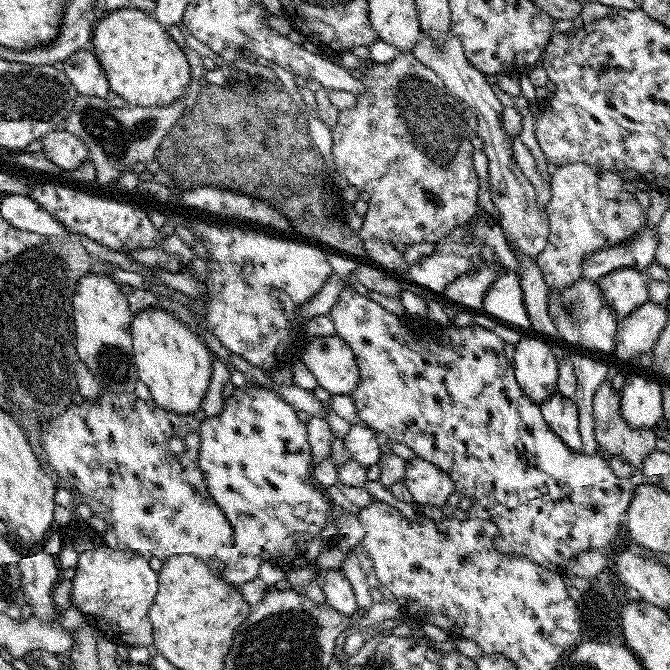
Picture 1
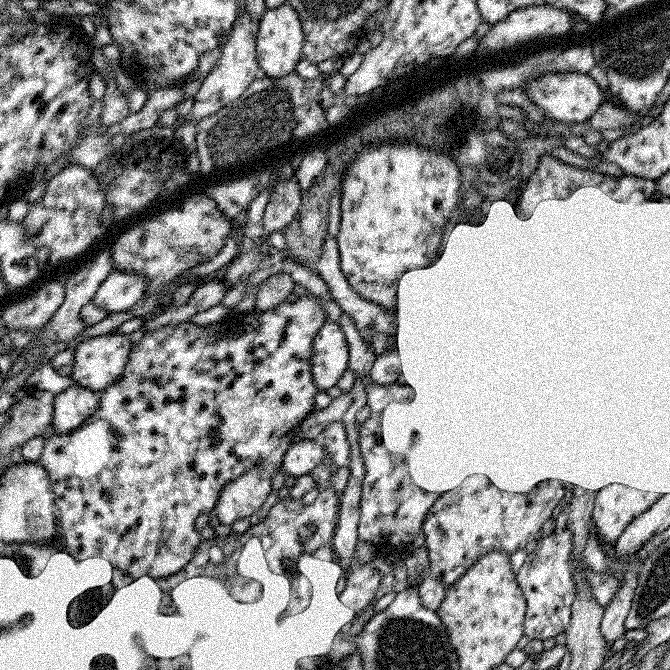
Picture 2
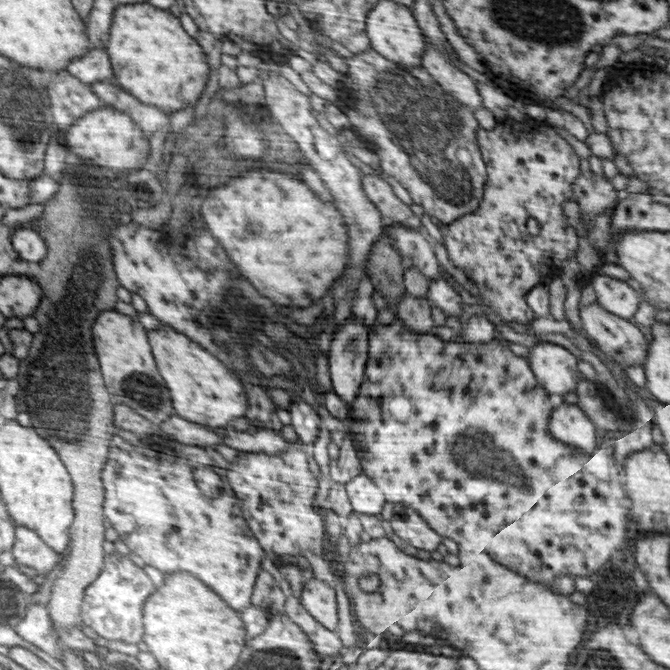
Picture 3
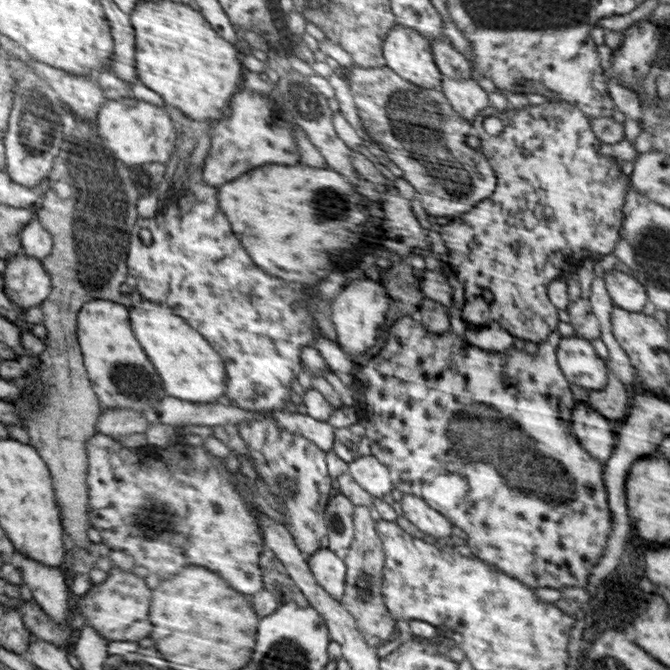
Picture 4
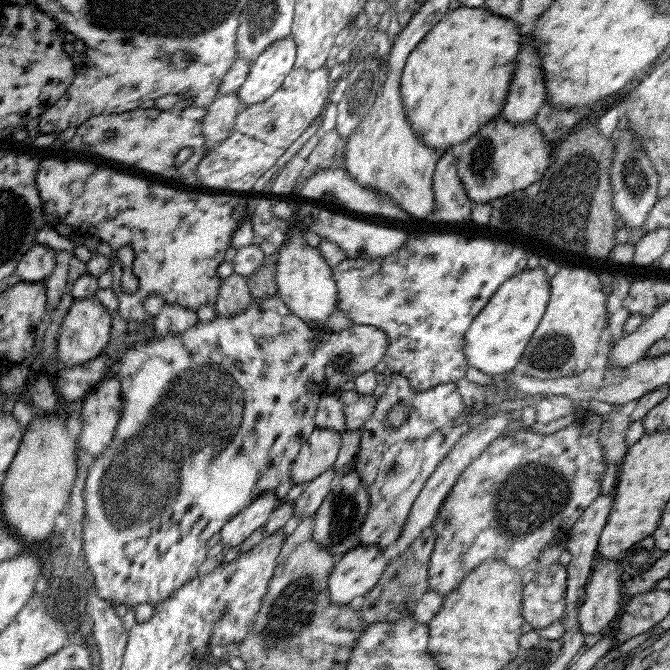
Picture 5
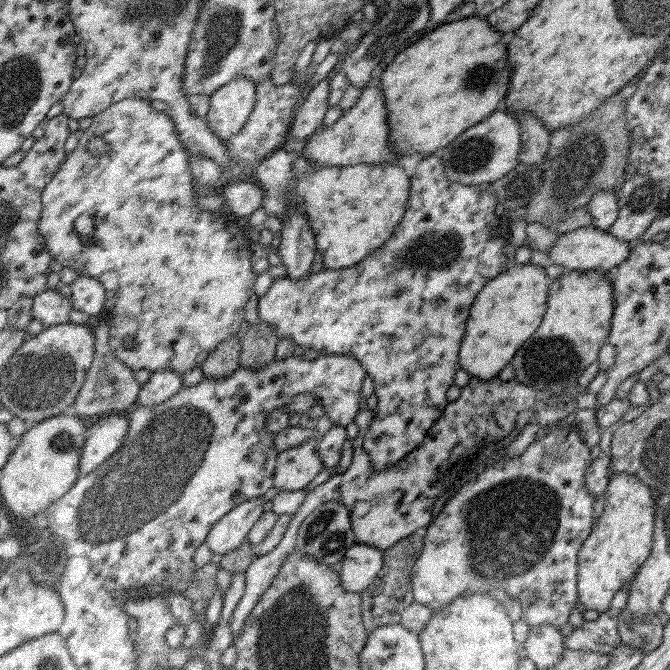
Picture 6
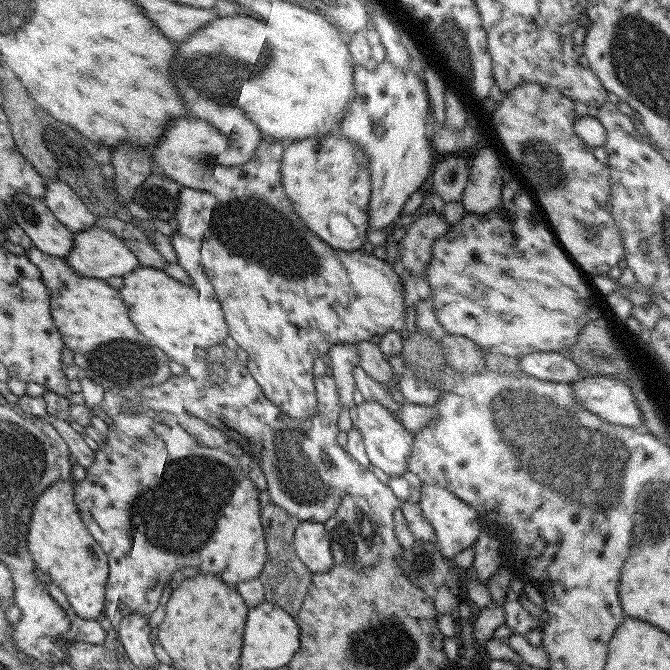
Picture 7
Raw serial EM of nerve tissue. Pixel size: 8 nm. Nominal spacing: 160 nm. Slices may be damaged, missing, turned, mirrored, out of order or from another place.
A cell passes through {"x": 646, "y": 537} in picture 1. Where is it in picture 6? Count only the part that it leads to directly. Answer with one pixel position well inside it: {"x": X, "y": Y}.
{"x": 43, "y": 464}

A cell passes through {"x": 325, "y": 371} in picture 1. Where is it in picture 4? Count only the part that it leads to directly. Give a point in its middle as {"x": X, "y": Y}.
{"x": 360, "y": 313}

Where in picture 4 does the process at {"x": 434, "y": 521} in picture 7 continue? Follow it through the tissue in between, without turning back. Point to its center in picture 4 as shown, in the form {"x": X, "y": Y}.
{"x": 415, "y": 509}

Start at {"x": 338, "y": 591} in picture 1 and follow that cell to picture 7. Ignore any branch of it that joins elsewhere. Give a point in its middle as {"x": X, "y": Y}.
{"x": 312, "y": 543}

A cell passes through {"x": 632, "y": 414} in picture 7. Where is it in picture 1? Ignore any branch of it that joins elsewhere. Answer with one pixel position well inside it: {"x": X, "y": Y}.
{"x": 560, "y": 415}

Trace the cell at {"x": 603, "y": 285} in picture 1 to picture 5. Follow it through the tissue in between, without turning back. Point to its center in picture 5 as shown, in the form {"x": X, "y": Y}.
{"x": 38, "y": 262}

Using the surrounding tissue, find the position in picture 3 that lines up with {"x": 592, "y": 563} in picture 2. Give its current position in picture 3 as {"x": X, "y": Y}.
{"x": 60, "y": 560}

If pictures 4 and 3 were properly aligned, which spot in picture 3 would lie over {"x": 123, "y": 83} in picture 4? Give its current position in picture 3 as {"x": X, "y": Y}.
{"x": 109, "y": 96}

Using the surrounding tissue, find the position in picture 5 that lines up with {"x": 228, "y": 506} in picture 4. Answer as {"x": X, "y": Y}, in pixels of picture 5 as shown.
{"x": 464, "y": 484}

